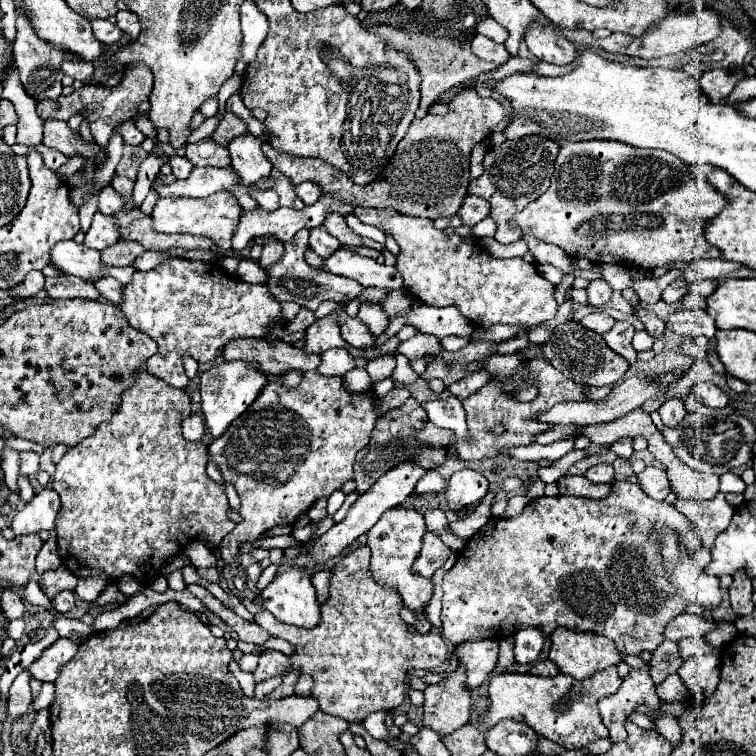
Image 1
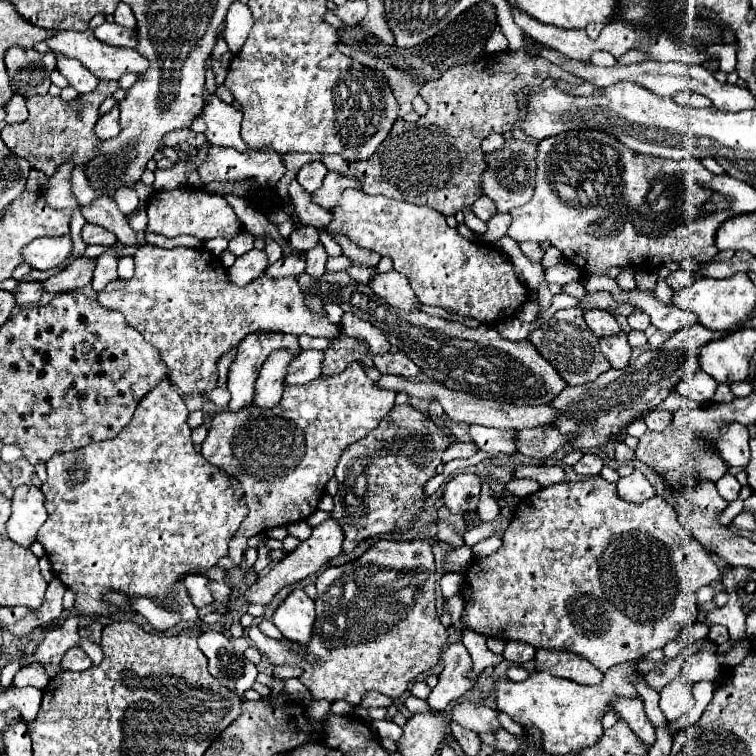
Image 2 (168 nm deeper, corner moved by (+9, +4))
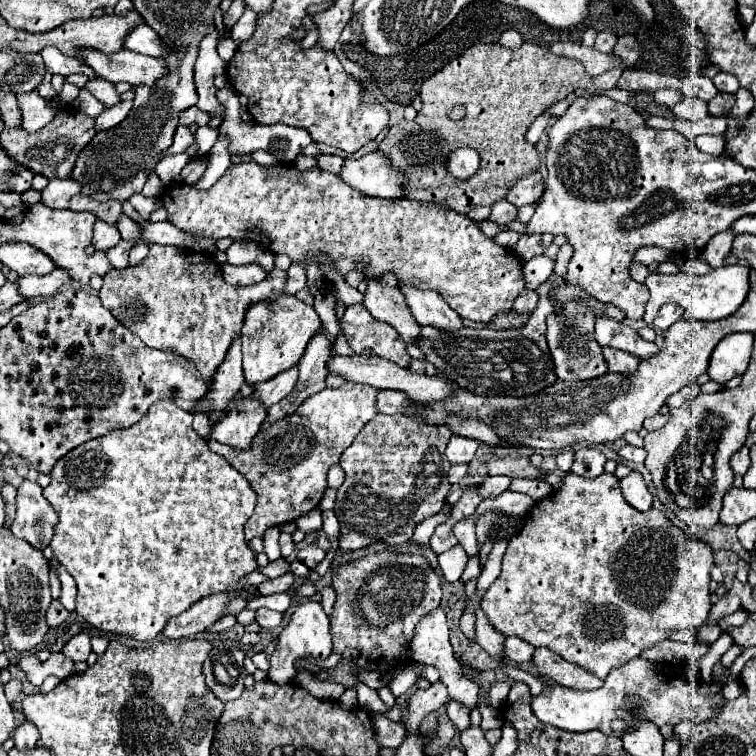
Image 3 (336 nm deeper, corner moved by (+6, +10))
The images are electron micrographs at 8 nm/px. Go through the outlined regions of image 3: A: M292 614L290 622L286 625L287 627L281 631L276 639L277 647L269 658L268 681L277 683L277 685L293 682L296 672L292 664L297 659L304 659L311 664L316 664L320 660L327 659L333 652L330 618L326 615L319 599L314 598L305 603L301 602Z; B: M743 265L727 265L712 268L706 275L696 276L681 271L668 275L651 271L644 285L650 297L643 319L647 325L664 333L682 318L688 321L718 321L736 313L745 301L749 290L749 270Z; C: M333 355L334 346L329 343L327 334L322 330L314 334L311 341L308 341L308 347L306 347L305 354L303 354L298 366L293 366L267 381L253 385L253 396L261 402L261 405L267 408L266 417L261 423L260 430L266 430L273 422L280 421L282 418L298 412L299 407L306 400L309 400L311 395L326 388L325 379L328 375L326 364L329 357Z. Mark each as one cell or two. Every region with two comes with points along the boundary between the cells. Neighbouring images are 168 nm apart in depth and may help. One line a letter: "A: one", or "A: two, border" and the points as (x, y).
A: one
B: two, border (684, 317), (681, 309), (676, 304), (666, 302), (655, 313), (652, 325)
C: two, border (298, 366), (296, 381), (291, 391), (267, 408)

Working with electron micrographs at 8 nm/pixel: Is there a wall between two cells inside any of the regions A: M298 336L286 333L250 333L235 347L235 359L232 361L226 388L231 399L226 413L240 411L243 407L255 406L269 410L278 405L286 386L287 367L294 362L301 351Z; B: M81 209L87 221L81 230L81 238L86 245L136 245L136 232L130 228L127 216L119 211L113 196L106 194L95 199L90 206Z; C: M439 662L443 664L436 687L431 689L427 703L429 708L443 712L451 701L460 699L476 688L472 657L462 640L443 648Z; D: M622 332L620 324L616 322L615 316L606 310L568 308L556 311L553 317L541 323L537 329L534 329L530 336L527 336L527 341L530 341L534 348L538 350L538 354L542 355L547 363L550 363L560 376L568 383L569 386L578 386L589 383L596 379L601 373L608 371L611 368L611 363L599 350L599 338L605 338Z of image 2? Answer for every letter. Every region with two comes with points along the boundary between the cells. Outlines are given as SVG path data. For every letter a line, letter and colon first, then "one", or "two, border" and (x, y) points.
A: two, border (297, 354), (289, 349), (277, 349), (265, 360), (259, 369), (255, 381), (253, 403)
B: two, border (87, 223), (92, 222), (109, 230), (118, 242)
C: one
D: two, border (583, 311), (583, 320), (599, 337)

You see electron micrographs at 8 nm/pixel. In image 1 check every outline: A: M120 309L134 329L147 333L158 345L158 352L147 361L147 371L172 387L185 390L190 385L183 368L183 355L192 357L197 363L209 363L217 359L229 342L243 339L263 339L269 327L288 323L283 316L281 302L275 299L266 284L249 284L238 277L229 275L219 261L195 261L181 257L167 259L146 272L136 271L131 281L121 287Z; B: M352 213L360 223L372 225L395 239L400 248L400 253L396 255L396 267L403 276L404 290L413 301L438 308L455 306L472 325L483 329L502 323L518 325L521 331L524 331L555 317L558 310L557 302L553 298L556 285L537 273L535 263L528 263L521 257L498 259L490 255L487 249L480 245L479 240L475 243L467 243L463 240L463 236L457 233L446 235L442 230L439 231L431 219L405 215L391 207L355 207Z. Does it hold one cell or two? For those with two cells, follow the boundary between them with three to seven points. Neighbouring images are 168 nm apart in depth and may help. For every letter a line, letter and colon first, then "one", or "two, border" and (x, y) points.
A: one
B: one

